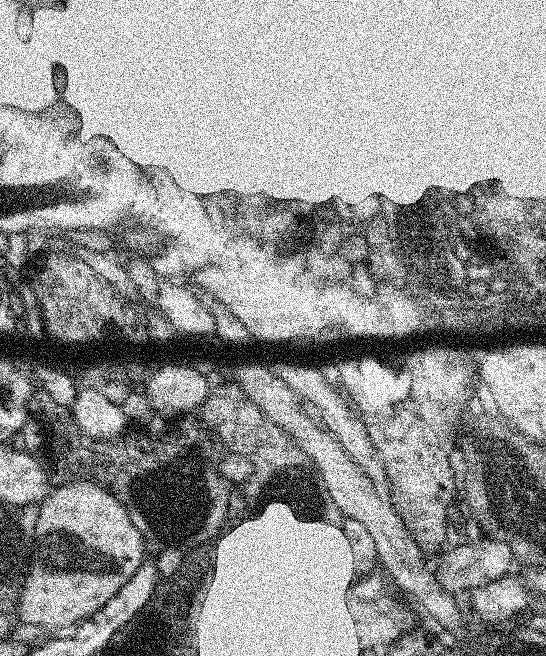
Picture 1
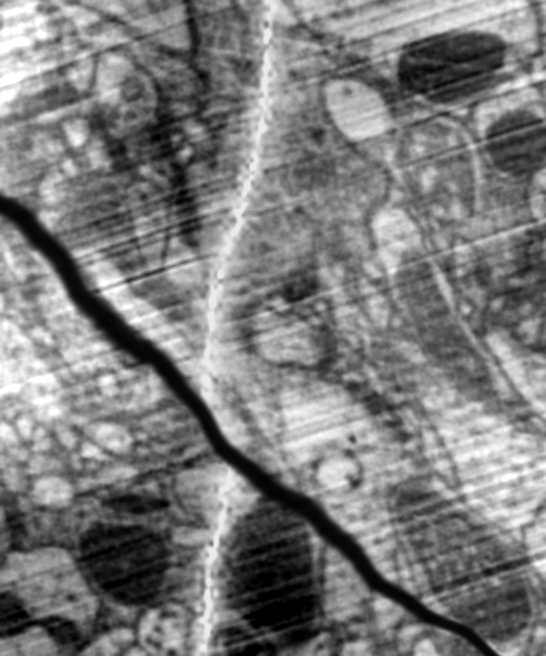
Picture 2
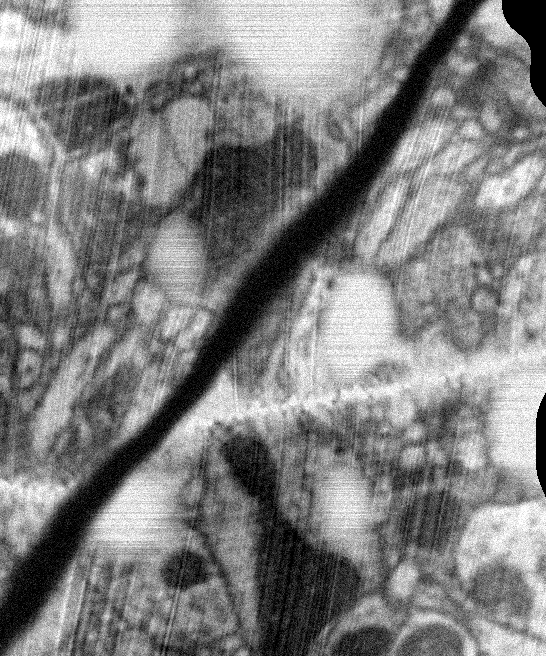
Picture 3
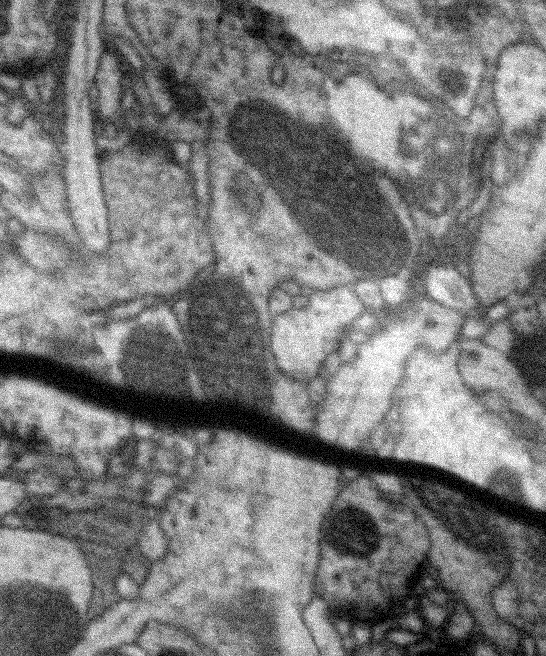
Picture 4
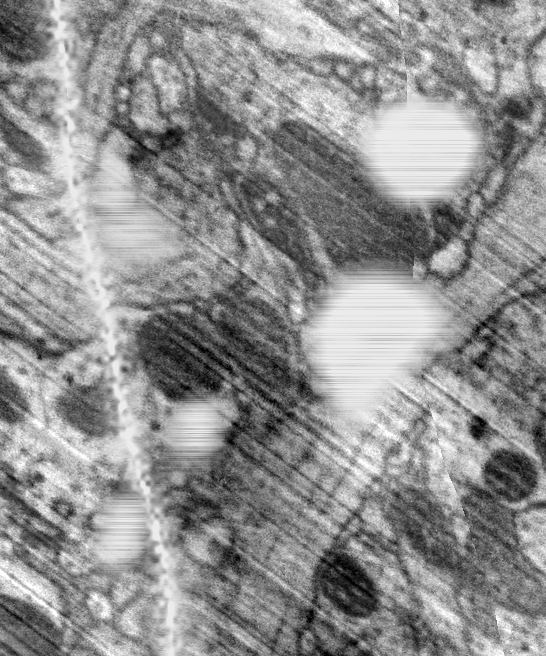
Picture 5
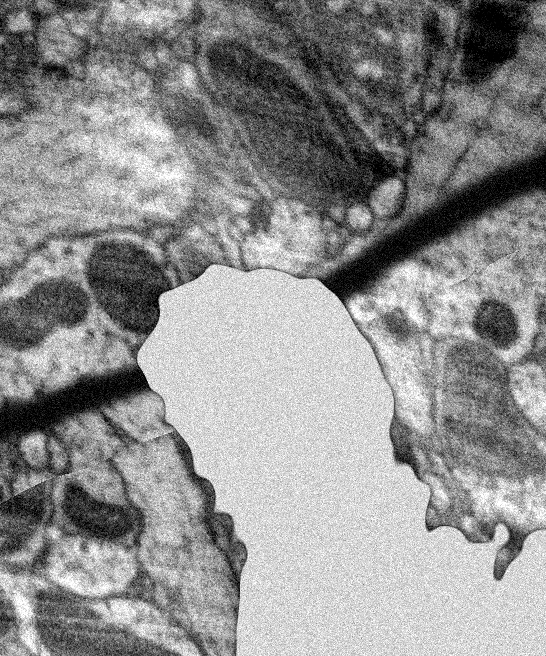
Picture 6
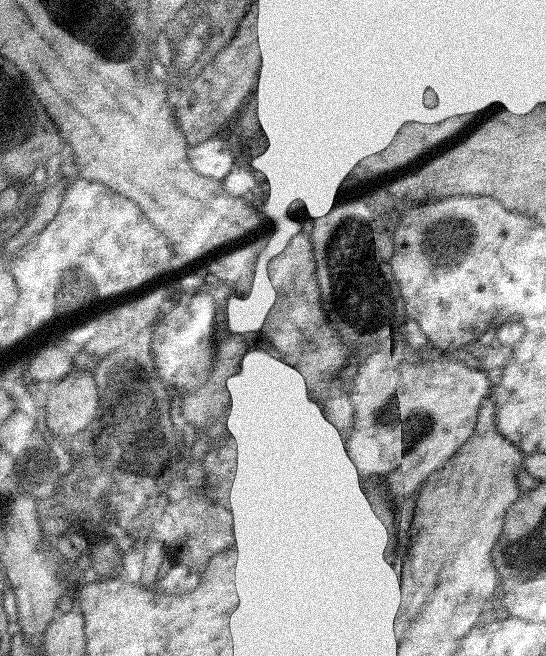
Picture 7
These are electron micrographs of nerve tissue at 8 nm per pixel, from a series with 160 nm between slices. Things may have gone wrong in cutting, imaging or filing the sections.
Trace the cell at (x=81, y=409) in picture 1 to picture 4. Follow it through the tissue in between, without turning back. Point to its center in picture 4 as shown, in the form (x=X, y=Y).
(x=2, y=495)

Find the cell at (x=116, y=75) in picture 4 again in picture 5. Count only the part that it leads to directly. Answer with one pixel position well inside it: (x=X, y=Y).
(x=145, y=116)

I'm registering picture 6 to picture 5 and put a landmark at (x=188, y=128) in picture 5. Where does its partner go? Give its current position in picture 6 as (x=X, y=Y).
(x=101, y=41)

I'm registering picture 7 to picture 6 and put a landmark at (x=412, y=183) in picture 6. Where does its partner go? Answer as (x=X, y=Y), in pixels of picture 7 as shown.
(x=181, y=147)

